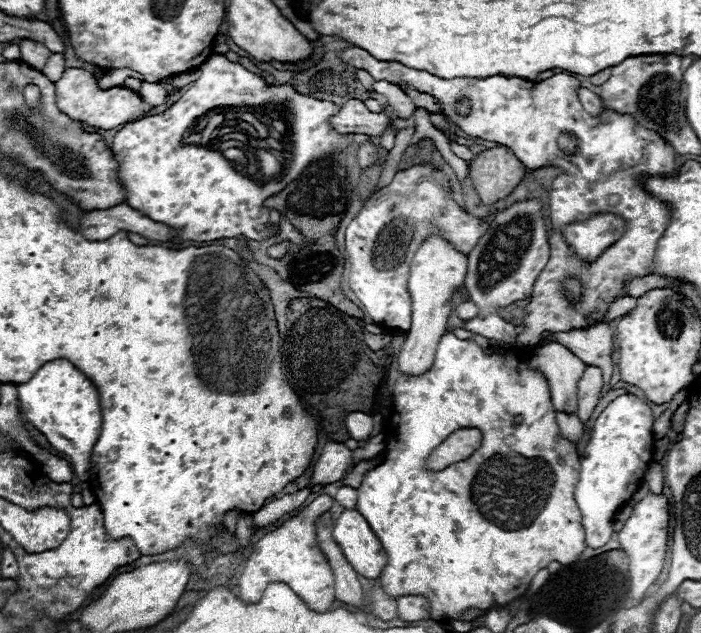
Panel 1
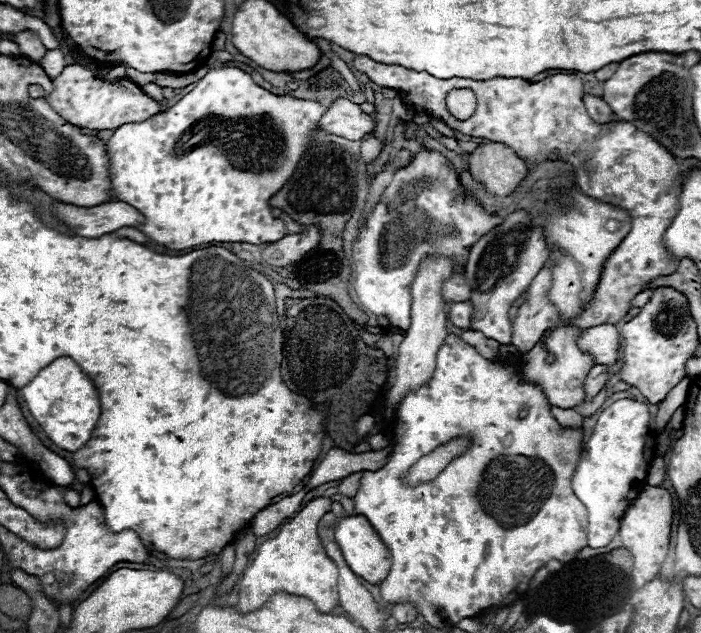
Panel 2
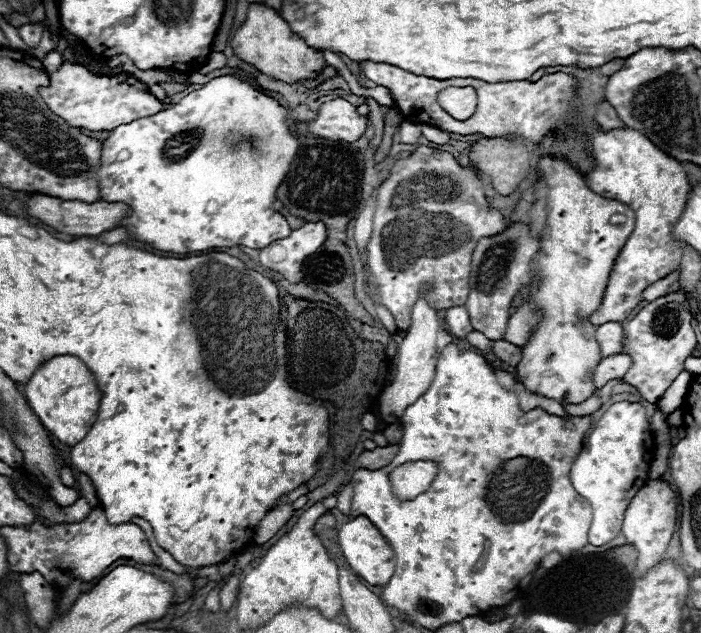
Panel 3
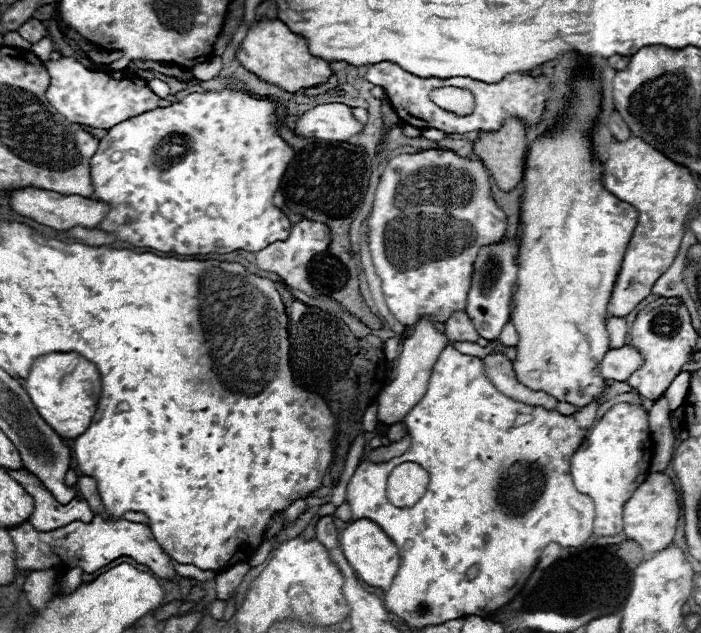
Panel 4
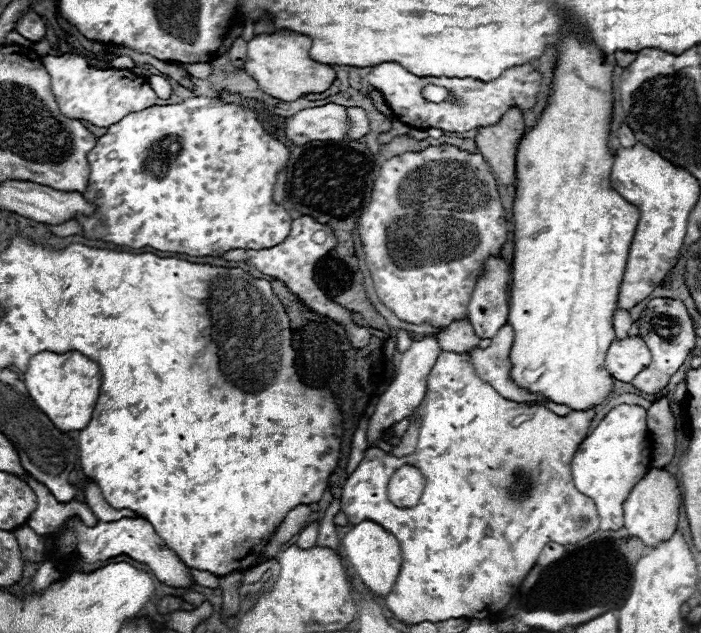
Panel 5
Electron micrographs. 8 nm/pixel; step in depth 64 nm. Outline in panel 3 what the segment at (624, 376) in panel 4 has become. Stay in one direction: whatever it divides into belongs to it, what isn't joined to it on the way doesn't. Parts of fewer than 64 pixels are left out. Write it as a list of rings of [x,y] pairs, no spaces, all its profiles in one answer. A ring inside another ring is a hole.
[[[616,354],[610,356],[606,360],[602,360],[596,368],[594,368],[594,388],[602,388],[606,382],[614,380],[614,378],[622,378],[628,368],[630,368],[632,360],[628,354]]]

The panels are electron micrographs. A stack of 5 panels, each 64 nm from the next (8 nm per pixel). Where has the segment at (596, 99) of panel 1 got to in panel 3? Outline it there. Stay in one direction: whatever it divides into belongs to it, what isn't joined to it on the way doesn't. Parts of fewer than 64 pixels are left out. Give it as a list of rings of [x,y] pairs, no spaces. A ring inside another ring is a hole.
[[[600,102],[600,106],[598,106],[594,118],[596,118],[596,122],[598,122],[604,130],[612,130],[612,128],[624,126],[624,122],[618,118],[616,110],[614,110],[608,102]]]

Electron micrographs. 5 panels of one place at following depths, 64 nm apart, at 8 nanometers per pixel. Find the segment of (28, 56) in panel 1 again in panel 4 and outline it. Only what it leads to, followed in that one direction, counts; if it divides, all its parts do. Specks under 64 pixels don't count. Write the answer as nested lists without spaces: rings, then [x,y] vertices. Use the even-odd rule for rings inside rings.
[[[30,18],[26,24],[22,24],[16,32],[18,32],[24,40],[28,40],[30,44],[36,44],[40,38],[46,36],[46,28],[42,26],[40,20],[34,20],[34,18]]]

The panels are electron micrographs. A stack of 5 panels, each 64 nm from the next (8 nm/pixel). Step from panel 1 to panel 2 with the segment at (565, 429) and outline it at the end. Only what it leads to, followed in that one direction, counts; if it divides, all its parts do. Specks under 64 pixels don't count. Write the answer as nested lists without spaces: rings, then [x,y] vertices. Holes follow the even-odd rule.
[[[552,406],[552,416],[560,422],[562,428],[572,428],[572,430],[582,426],[582,420],[584,420],[576,410],[562,410],[556,406]]]

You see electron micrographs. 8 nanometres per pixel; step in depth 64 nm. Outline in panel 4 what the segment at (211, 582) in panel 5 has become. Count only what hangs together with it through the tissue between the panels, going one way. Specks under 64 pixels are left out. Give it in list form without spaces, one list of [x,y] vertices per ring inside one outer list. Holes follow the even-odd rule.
[[[172,560],[172,563],[176,572],[182,577],[188,577],[191,579],[196,579],[201,582],[205,582],[215,578],[216,576],[215,573],[210,570],[200,570],[199,568],[196,568],[196,566],[180,564],[175,560]]]

